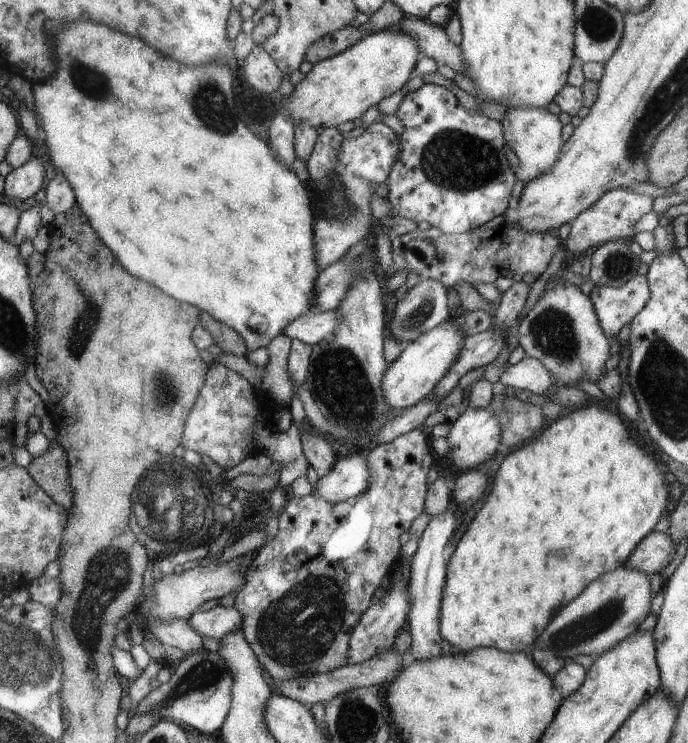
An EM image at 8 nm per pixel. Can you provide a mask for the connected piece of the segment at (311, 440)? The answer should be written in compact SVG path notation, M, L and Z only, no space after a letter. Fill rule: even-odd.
M310 428L300 431L300 438L309 466L316 470L319 478L326 476L338 457L336 456L336 448L326 438L316 436Z

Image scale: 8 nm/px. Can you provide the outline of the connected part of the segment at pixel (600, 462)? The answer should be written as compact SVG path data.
M592 405L585 408L579 407L567 416L562 415L554 420L543 431L540 438L534 439L530 444L504 457L484 506L474 516L447 562L446 584L441 602L440 634L448 644L453 646L454 651L470 652L478 646L480 648L494 646L494 648L508 650L508 652L524 652L528 646L536 642L536 638L546 630L546 626L554 620L554 616L570 600L574 600L580 592L586 590L588 584L594 582L599 576L606 575L607 572L612 572L627 564L628 556L635 551L644 538L651 534L666 508L668 488L664 484L662 472L656 468L654 460L626 436L626 428L616 414L602 412L600 408Z

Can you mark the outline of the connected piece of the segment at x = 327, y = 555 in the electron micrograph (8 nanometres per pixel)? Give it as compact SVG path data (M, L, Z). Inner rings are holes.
M418 426L410 432L401 434L396 440L389 442L388 444L376 445L376 447L368 454L368 468L371 468L371 487L362 494L354 496L351 499L328 503L324 498L318 498L312 494L308 496L294 496L289 500L282 508L279 517L279 531L276 534L276 538L272 538L268 544L260 547L258 555L254 558L253 564L248 568L245 579L247 580L241 586L240 592L236 594L236 600L234 606L238 612L243 613L243 624L241 628L245 633L245 637L254 649L256 656L259 658L260 664L264 665L264 669L268 671L270 676L276 682L282 682L284 680L298 679L299 676L312 676L322 673L335 671L336 668L340 668L348 665L348 652L351 645L351 634L358 626L359 620L363 618L363 615L370 608L370 602L373 602L372 596L378 594L378 586L382 586L382 580L384 576L390 572L392 564L396 562L396 556L400 552L400 534L409 530L414 522L416 516L420 516L424 512L424 508L427 504L426 490L430 490L426 486L426 476L430 472L430 466L432 466L432 454L430 454L430 446L428 446L428 440L424 436L423 426Z

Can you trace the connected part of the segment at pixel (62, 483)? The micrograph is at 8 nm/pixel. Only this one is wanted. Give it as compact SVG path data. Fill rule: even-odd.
M52 440L49 444L47 452L32 459L28 470L39 481L40 486L55 497L70 514L75 489L72 488L70 468L66 462L67 451L59 440Z

